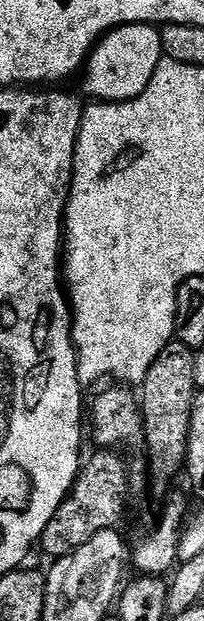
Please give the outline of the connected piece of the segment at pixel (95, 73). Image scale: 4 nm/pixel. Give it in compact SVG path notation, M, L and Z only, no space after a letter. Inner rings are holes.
M120 25L94 45L83 69L85 89L101 103L129 101L132 97L138 97L147 83L151 83L151 75L155 75L162 59L161 31L158 26Z

